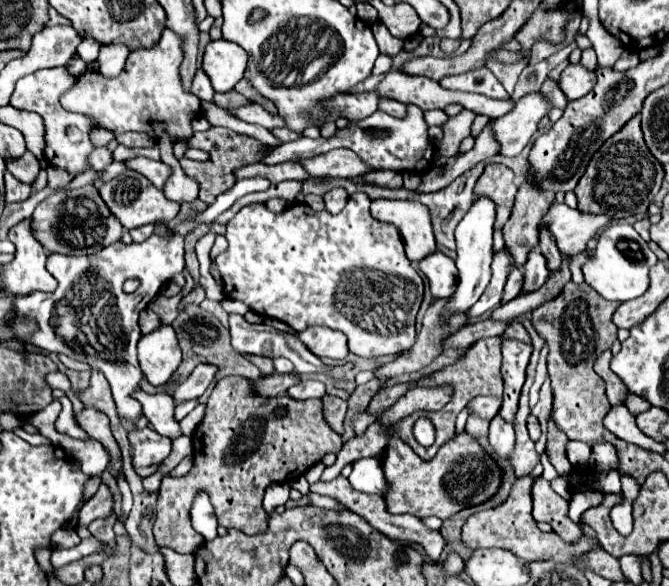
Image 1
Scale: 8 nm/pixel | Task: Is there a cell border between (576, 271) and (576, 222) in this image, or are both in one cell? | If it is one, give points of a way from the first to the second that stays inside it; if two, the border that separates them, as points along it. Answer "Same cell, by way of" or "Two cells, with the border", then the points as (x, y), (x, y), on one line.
Two cells, with the border (573, 256), (576, 256), (577, 254), (583, 252), (587, 247), (587, 243), (592, 238), (596, 237)

